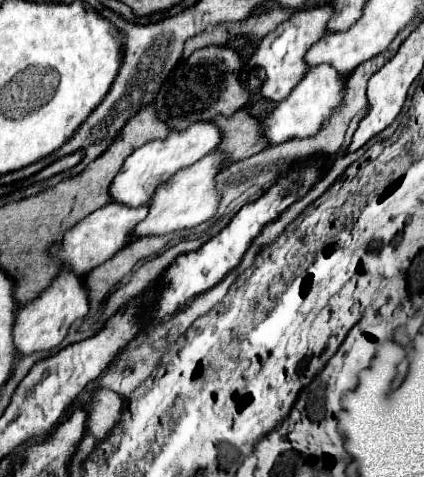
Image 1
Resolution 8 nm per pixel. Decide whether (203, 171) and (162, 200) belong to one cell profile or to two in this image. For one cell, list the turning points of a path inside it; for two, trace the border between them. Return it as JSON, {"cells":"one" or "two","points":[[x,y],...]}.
{"cells":"one","points":[[181,186]]}

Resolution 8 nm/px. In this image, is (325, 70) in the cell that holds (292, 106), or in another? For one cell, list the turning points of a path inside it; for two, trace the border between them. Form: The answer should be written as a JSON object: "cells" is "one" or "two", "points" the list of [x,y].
{"cells":"one","points":[[320,99]]}

